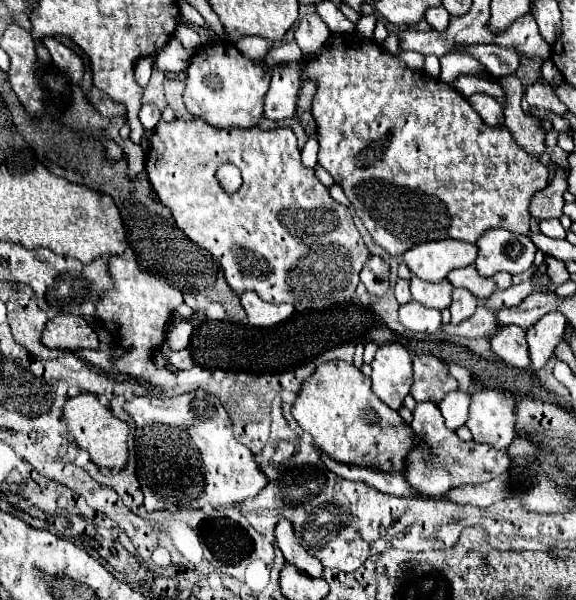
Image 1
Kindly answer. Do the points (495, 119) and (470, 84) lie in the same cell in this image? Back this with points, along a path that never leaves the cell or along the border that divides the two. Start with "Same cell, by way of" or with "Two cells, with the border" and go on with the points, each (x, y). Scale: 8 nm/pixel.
Two cells, with the border (468, 99), (472, 94), (486, 93), (490, 96), (493, 96), (494, 98), (497, 98), (498, 102), (501, 102), (501, 105), (503, 105)

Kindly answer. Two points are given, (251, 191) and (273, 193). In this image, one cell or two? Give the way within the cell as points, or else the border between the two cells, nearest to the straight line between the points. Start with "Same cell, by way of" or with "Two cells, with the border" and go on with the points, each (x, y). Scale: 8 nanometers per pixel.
Same cell, by way of (262, 199)

